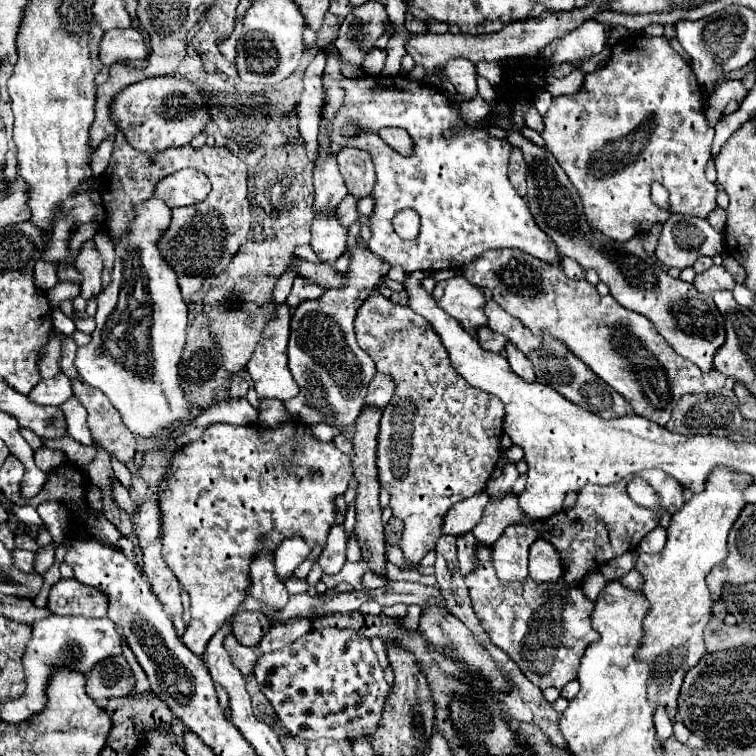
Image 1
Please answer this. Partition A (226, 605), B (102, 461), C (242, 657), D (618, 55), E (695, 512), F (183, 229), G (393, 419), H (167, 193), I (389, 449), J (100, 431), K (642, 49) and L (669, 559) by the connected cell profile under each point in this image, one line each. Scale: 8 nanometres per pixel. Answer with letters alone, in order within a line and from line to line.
A
B
C
D K
E L
F
G I
H
J

